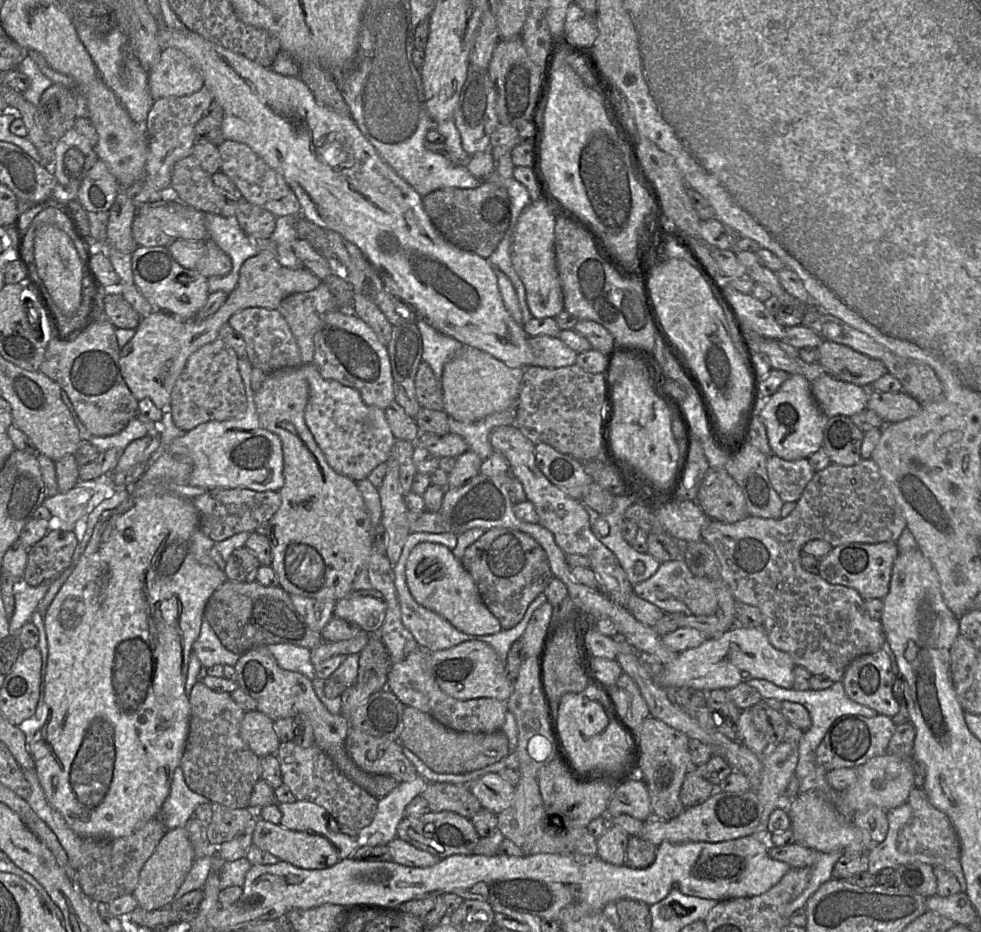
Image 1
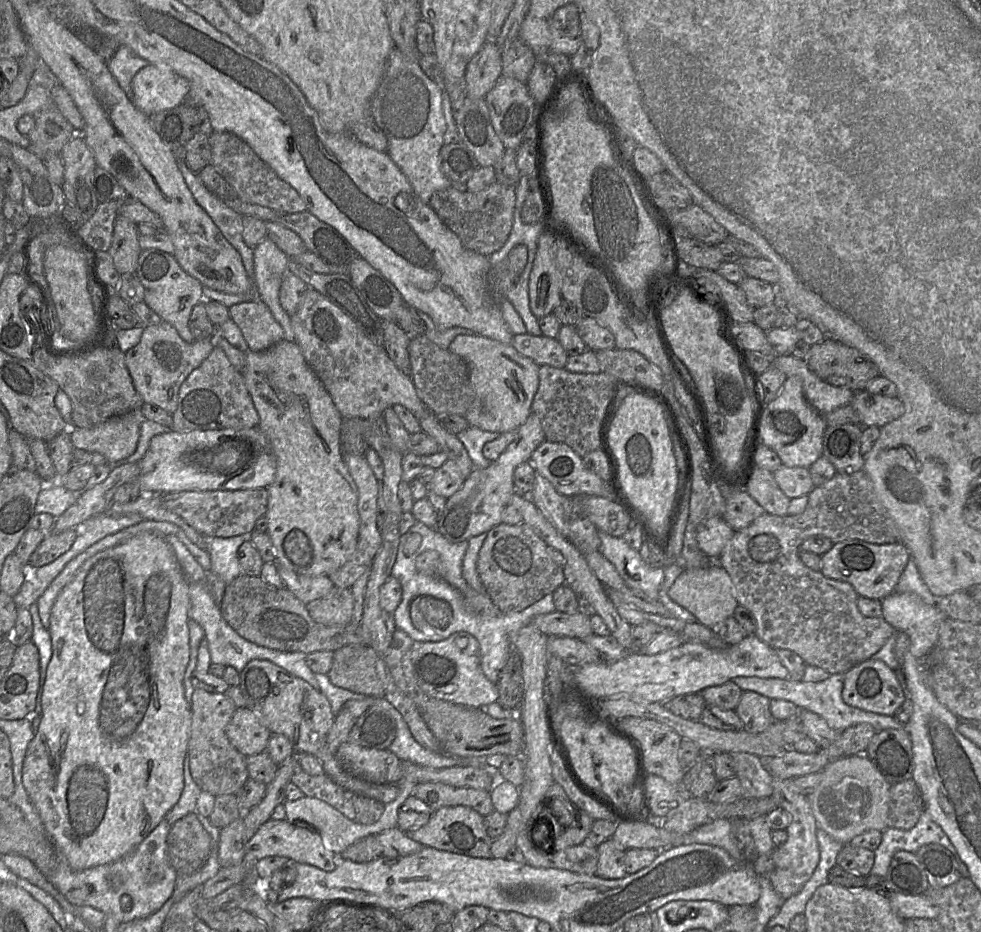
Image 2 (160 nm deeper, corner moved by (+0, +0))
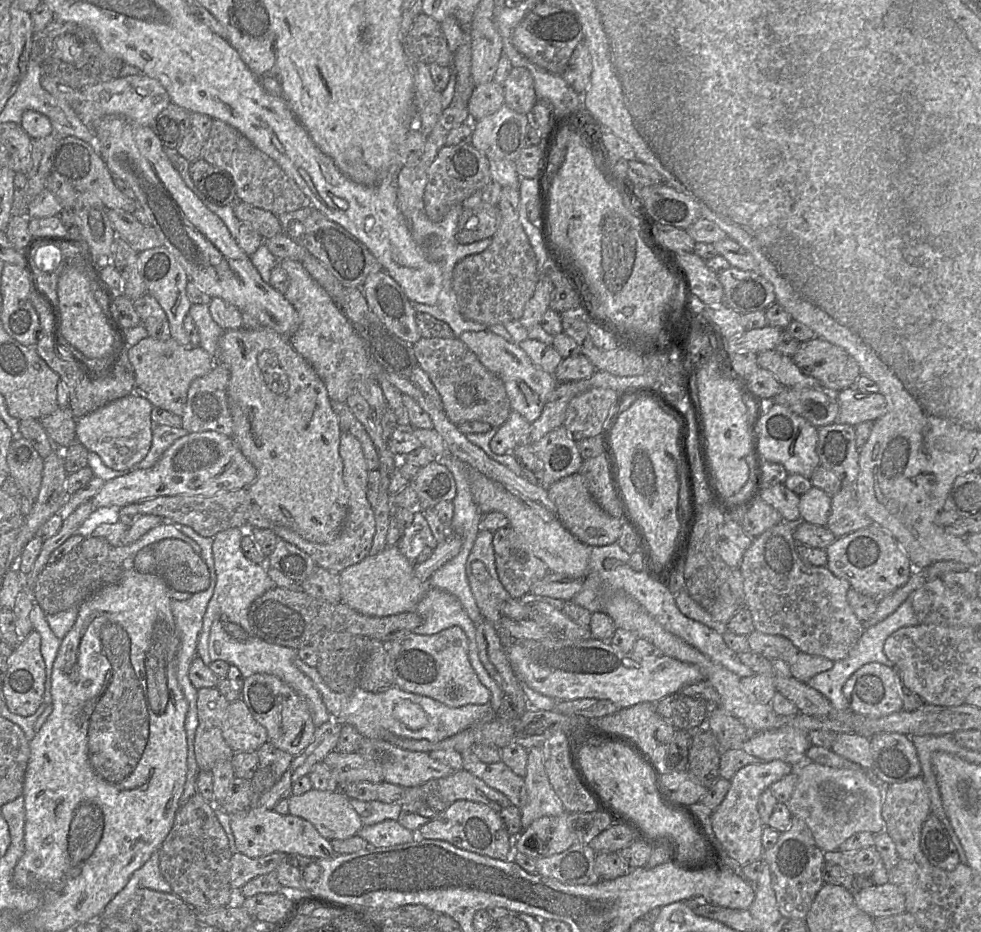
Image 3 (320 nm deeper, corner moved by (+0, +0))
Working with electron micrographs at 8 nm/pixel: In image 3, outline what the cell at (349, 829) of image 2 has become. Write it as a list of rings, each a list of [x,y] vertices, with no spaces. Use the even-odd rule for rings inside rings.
[[[312,788],[302,795],[288,798],[289,814],[314,825],[328,840],[344,840],[356,835],[363,823],[349,798],[341,791],[321,791]]]

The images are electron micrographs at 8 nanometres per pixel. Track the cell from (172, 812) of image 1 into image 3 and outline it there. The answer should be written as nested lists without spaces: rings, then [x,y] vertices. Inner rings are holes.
[[[178,525],[181,532],[188,537],[190,537],[193,541],[195,541],[199,547],[201,548],[200,556],[207,565],[210,574],[210,583],[209,587],[201,591],[199,593],[194,593],[192,596],[185,601],[173,600],[171,601],[171,610],[174,616],[176,628],[178,631],[178,635],[180,638],[180,646],[177,653],[177,680],[179,686],[181,687],[184,696],[188,702],[188,712],[185,719],[185,730],[186,730],[186,738],[187,738],[187,777],[184,785],[183,793],[179,800],[179,806],[184,805],[187,801],[197,792],[197,777],[198,769],[195,752],[194,752],[194,739],[196,734],[196,729],[198,727],[198,711],[197,711],[197,689],[192,685],[189,679],[189,669],[197,656],[197,644],[201,629],[203,627],[203,617],[205,615],[208,603],[214,593],[214,589],[216,587],[216,572],[214,568],[214,558],[212,552],[213,545],[213,537],[203,537],[196,533],[191,527],[186,525]]]

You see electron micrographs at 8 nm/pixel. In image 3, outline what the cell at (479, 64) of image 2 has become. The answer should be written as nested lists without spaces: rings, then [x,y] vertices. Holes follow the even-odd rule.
[[[492,80],[475,86],[468,101],[470,123],[495,113],[503,104],[503,85]]]

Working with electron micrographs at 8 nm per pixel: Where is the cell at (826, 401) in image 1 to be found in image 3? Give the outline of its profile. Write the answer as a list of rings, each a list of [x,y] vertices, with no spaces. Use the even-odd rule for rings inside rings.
[[[776,350],[758,353],[757,362],[760,368],[775,375],[784,388],[822,388],[817,379],[805,375],[798,368],[792,357],[783,355]]]

